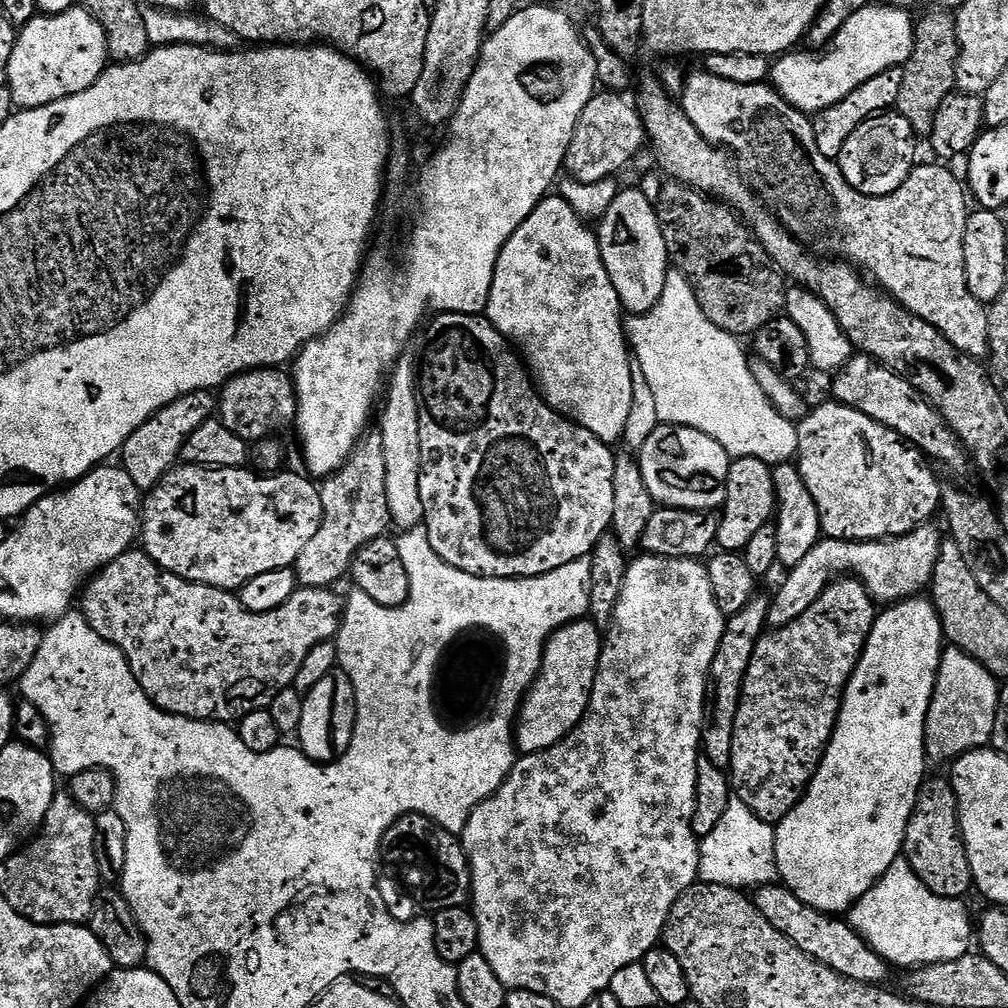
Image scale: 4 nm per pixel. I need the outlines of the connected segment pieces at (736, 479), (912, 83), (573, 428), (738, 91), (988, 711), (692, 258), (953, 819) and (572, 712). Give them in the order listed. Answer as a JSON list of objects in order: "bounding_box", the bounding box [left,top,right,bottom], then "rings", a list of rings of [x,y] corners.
[{"bounding_box":[716,456,778,553],"rings":[[[738,456],[732,460],[730,474],[726,478],[726,498],[719,513],[720,525],[716,539],[719,551],[743,553],[750,538],[754,538],[758,530],[769,527],[778,507],[772,470],[773,465],[758,458]]]},{"bounding_box":[895,10,960,134],"rings":[[[931,10],[924,17],[915,21],[916,37],[912,53],[904,63],[902,90],[898,90],[895,111],[900,113],[917,134],[932,131],[932,119],[936,108],[953,95],[956,88],[956,63],[960,57],[958,36],[956,34],[956,17],[948,10]]]},{"bounding_box":[418,312,616,578],"rings":[[[441,312],[435,319],[436,321],[433,322],[428,330],[428,341],[424,344],[424,357],[419,357],[418,360],[420,437],[422,438],[422,466],[420,467],[418,490],[422,494],[422,510],[424,511],[424,522],[422,527],[424,531],[428,533],[430,546],[434,546],[434,554],[438,554],[438,558],[442,558],[450,566],[454,566],[466,574],[474,574],[475,576],[503,576],[505,578],[550,574],[550,570],[558,570],[562,566],[566,566],[575,560],[591,557],[596,543],[598,543],[603,536],[609,535],[612,519],[614,518],[614,462],[616,461],[616,456],[614,455],[614,452],[612,452],[613,449],[609,447],[609,445],[603,444],[594,434],[590,434],[590,430],[578,426],[572,420],[567,420],[564,416],[559,416],[559,414],[545,402],[544,397],[540,395],[534,383],[533,377],[530,375],[527,367],[522,363],[521,357],[517,355],[512,345],[505,340],[503,334],[501,334],[488,320],[487,315],[481,314],[478,316],[471,316],[470,314],[462,314],[461,312]]]},{"bounding_box":[678,70,988,358],"rings":[[[697,70],[685,78],[684,93],[678,96],[678,103],[702,138],[734,154],[741,173],[758,193],[759,199],[807,251],[820,258],[835,258],[855,266],[906,310],[930,322],[930,326],[937,328],[959,352],[967,352],[977,358],[987,357],[988,308],[970,294],[964,269],[964,235],[970,215],[970,200],[961,177],[959,180],[948,169],[951,167],[940,162],[921,163],[913,167],[906,182],[894,190],[894,194],[864,196],[849,186],[840,172],[839,163],[828,160],[826,154],[818,150],[812,120],[783,100],[771,83],[730,82]]]},{"bounding_box":[924,645,1000,763],"rings":[[[952,645],[941,651],[935,690],[924,723],[925,757],[932,763],[949,763],[973,748],[987,747],[991,741],[997,710],[1000,707],[1000,684],[981,663],[961,648]]]},{"bounding_box":[655,182,786,338],"rings":[[[668,182],[660,192],[660,200],[655,201],[656,217],[666,238],[666,250],[671,267],[681,272],[690,282],[702,306],[702,314],[722,330],[737,338],[751,337],[766,322],[775,320],[784,311],[786,280],[768,259],[766,250],[756,240],[752,229],[729,205],[711,196],[705,196],[688,184]]]},{"bounding_box":[902,775,973,900],"rings":[[[929,775],[921,782],[912,817],[906,826],[902,856],[910,862],[914,874],[922,878],[924,885],[942,898],[959,900],[967,897],[968,891],[973,891],[970,858],[960,833],[958,798],[952,789],[951,779]]]},{"bounding_box":[514,619,602,753],"rings":[[[591,619],[575,620],[559,628],[544,648],[544,661],[536,681],[529,688],[514,725],[516,746],[521,753],[541,752],[566,738],[580,725],[592,697],[600,661],[602,632]]]}]

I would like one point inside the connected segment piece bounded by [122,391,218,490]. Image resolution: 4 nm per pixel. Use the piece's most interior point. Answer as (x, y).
(153, 449)

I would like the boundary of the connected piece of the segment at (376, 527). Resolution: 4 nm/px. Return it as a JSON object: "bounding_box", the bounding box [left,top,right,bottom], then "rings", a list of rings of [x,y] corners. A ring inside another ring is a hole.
{"bounding_box":[296,430,390,588],"rings":[[[372,430],[357,444],[350,458],[338,471],[332,473],[319,485],[322,498],[322,526],[302,554],[298,554],[296,563],[296,582],[302,588],[332,588],[340,579],[347,577],[352,571],[354,558],[366,545],[381,539],[390,528],[388,503],[386,502],[386,458],[382,458],[382,438],[379,431]]]}

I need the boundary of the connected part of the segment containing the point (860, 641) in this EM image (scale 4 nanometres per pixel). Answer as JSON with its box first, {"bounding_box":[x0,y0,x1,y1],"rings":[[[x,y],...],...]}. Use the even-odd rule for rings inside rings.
{"bounding_box":[730,578,877,826],"rings":[[[837,578],[820,595],[818,602],[814,602],[814,606],[810,606],[810,610],[806,610],[806,614],[802,614],[802,618],[798,618],[781,628],[765,631],[764,635],[760,637],[758,646],[754,646],[754,658],[750,658],[750,670],[744,675],[744,689],[740,695],[740,705],[734,722],[734,750],[732,751],[730,779],[735,799],[741,800],[746,806],[750,806],[750,810],[754,810],[754,814],[758,814],[758,818],[762,818],[767,824],[775,826],[779,824],[782,818],[786,818],[786,814],[790,814],[790,810],[794,810],[796,803],[804,797],[808,783],[814,778],[814,774],[824,757],[826,746],[836,729],[836,719],[840,713],[840,701],[844,699],[844,687],[848,684],[849,678],[852,677],[852,671],[856,669],[856,664],[859,662],[864,649],[864,643],[868,641],[868,635],[874,626],[877,615],[877,601],[872,599],[872,595],[868,593],[861,580],[858,578]]]}

